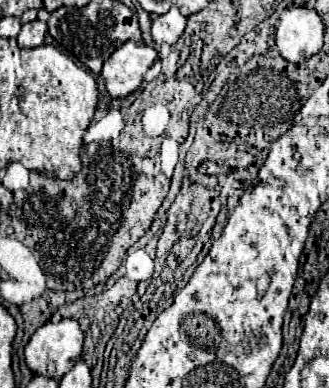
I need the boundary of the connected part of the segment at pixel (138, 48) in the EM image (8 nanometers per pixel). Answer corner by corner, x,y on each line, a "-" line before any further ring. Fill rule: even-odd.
126,42
122,44
102,66
102,80
112,98
126,98
138,90
144,72
158,58
156,50
146,44

